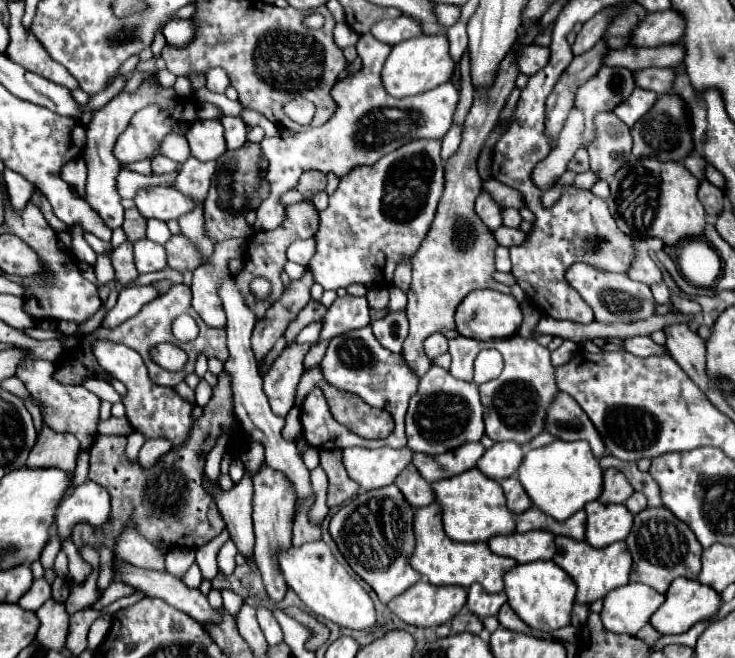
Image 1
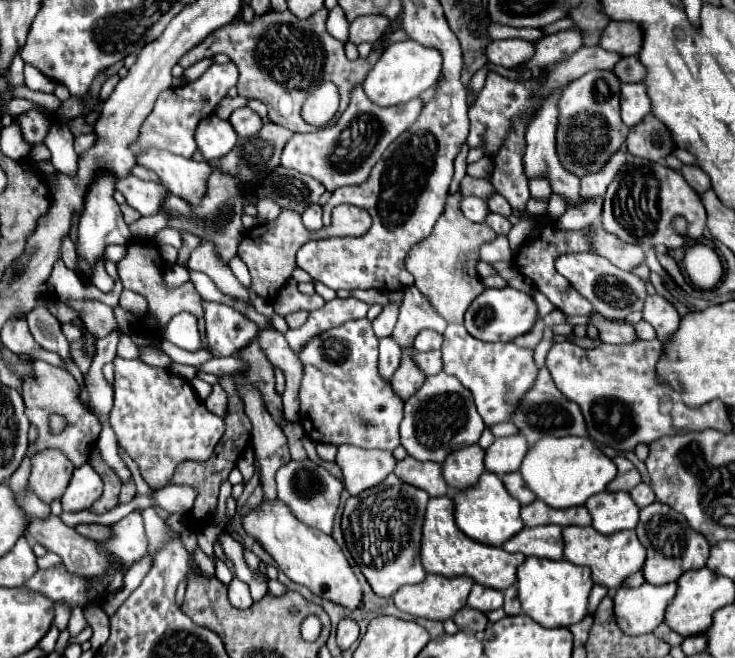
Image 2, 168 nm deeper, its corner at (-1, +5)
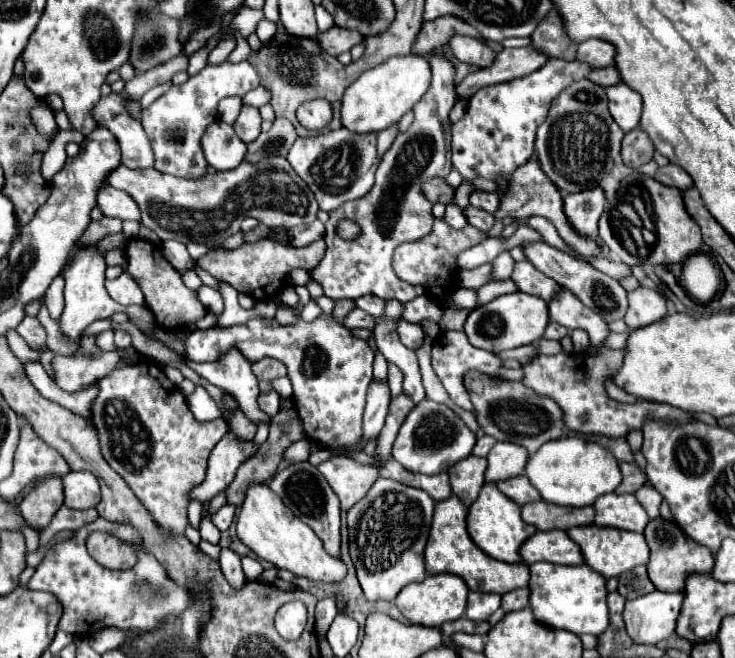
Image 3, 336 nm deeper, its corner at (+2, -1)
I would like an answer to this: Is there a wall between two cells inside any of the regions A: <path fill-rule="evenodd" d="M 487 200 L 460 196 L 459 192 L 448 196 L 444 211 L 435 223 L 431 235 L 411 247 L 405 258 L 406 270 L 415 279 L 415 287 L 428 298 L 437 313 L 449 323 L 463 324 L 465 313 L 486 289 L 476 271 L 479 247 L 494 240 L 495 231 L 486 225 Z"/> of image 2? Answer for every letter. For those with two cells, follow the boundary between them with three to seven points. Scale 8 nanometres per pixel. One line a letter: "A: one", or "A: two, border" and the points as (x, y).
A: two, border (462, 198), (458, 203), (461, 212), (472, 221), (484, 222)

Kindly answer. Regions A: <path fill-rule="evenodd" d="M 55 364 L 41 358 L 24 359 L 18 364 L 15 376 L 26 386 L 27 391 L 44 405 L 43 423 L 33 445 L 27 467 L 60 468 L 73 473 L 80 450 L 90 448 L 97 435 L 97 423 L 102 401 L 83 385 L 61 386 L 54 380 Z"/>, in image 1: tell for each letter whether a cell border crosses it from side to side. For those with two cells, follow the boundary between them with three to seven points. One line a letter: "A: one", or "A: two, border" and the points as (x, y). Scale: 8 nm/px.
A: two, border (43, 423), (57, 431), (70, 431), (78, 440), (81, 449)

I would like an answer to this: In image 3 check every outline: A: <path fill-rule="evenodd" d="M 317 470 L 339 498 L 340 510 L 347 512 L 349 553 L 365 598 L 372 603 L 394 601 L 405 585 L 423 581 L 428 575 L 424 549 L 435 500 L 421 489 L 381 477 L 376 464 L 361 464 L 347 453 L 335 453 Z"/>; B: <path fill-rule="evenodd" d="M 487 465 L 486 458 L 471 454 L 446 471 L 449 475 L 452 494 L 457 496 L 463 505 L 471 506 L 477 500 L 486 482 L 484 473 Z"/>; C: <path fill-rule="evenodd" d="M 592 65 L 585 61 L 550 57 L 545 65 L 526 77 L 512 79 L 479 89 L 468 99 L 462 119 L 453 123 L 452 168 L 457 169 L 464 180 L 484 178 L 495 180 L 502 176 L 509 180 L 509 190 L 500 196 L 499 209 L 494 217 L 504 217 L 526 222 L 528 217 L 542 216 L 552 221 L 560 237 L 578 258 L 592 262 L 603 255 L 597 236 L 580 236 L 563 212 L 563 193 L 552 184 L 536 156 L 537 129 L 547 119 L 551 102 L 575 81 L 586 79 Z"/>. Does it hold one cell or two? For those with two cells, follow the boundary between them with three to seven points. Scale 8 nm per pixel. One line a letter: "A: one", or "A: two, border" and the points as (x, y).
A: two, border (379, 475), (367, 492), (346, 511)
B: one
C: two, border (535, 154), (523, 162), (510, 175), (509, 180)

